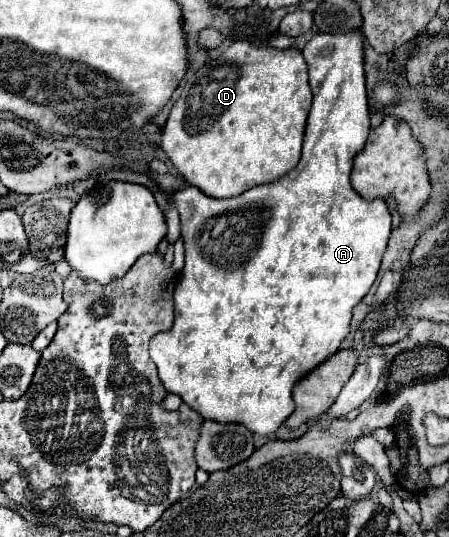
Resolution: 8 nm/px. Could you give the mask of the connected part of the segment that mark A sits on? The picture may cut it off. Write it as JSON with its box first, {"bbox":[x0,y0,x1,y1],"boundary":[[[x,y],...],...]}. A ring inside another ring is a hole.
{"bbox":[150,31,392,437],"boundary":[[[350,31],[344,35],[314,35],[306,47],[302,49],[304,61],[308,65],[308,79],[310,79],[310,89],[314,95],[312,109],[308,115],[306,123],[306,135],[304,135],[304,147],[302,147],[302,157],[296,169],[288,171],[282,175],[282,179],[252,187],[244,191],[242,195],[230,197],[230,199],[212,199],[204,195],[196,187],[182,187],[176,193],[170,193],[170,201],[176,207],[180,215],[180,227],[182,227],[182,241],[186,247],[186,265],[182,273],[178,275],[176,291],[174,291],[174,327],[166,333],[160,333],[152,339],[150,343],[150,357],[158,367],[158,377],[168,393],[176,393],[182,397],[186,405],[190,405],[194,411],[198,411],[204,419],[218,421],[218,423],[242,423],[246,425],[252,433],[268,437],[278,431],[278,427],[290,417],[294,411],[294,401],[292,401],[292,387],[306,377],[312,369],[316,369],[320,363],[330,359],[338,349],[340,343],[346,339],[350,333],[350,319],[352,319],[352,309],[362,301],[362,297],[370,291],[376,273],[380,269],[380,261],[390,237],[390,225],[392,225],[392,215],[388,205],[382,199],[366,201],[362,199],[352,183],[350,183],[350,173],[354,165],[354,157],[362,151],[368,133],[370,133],[370,115],[368,115],[368,97],[366,97],[366,85],[364,85],[364,55],[362,55],[362,35],[360,31]]]}

